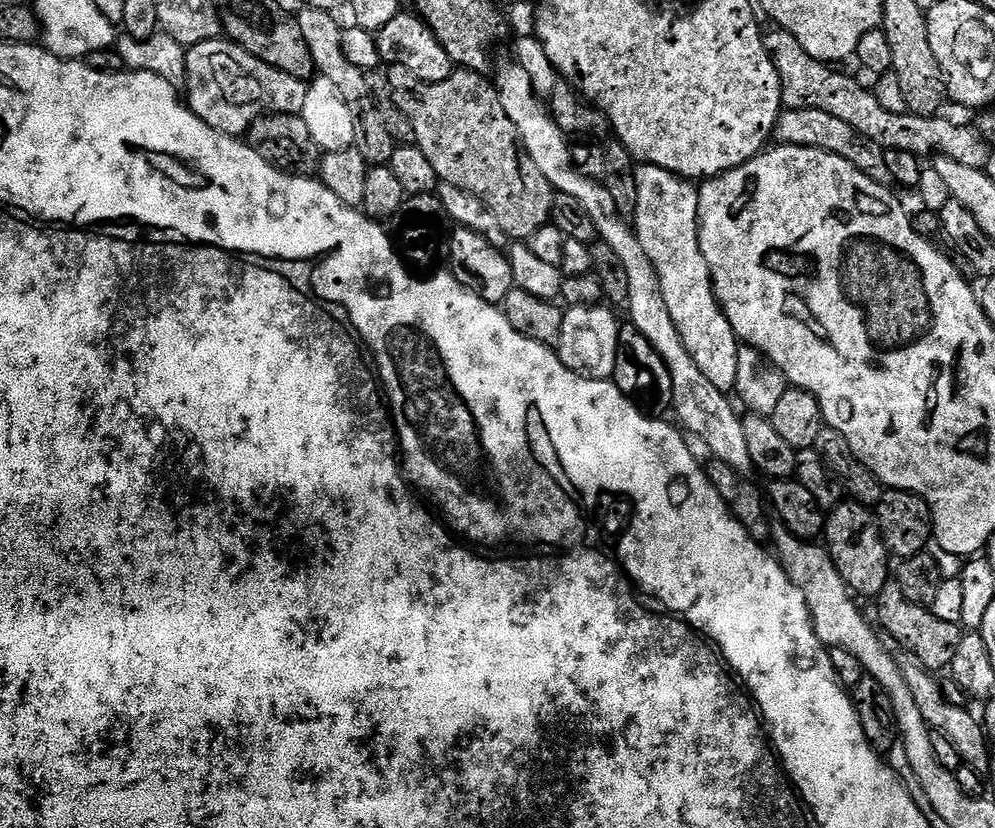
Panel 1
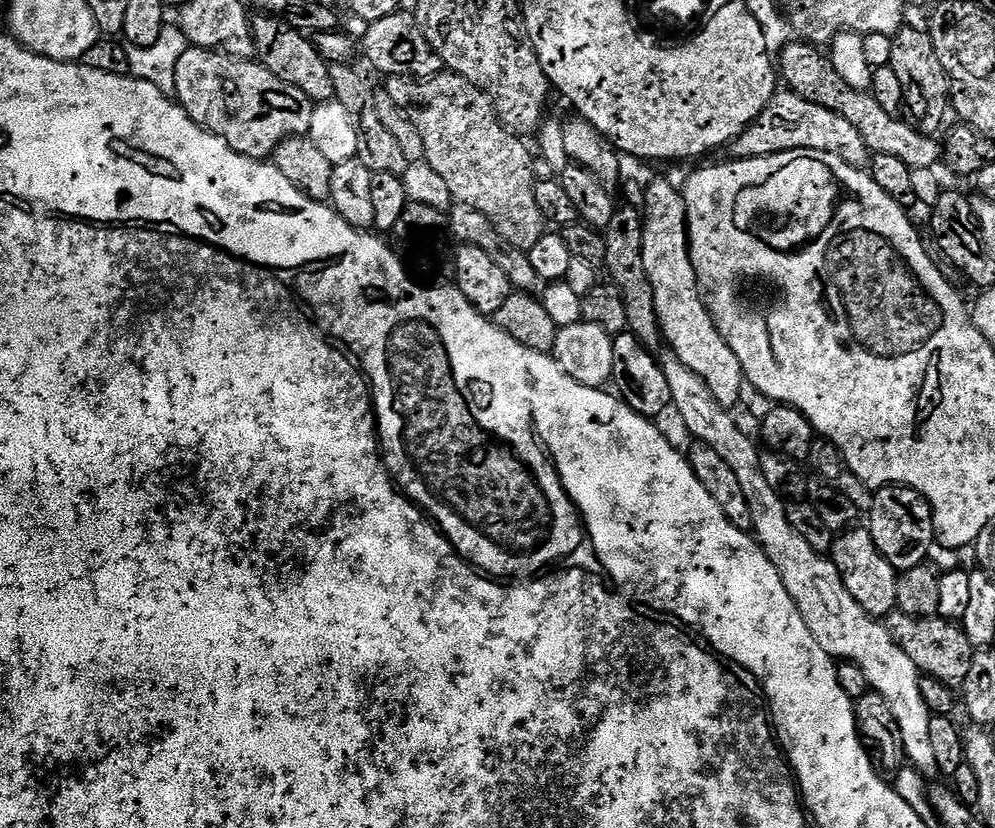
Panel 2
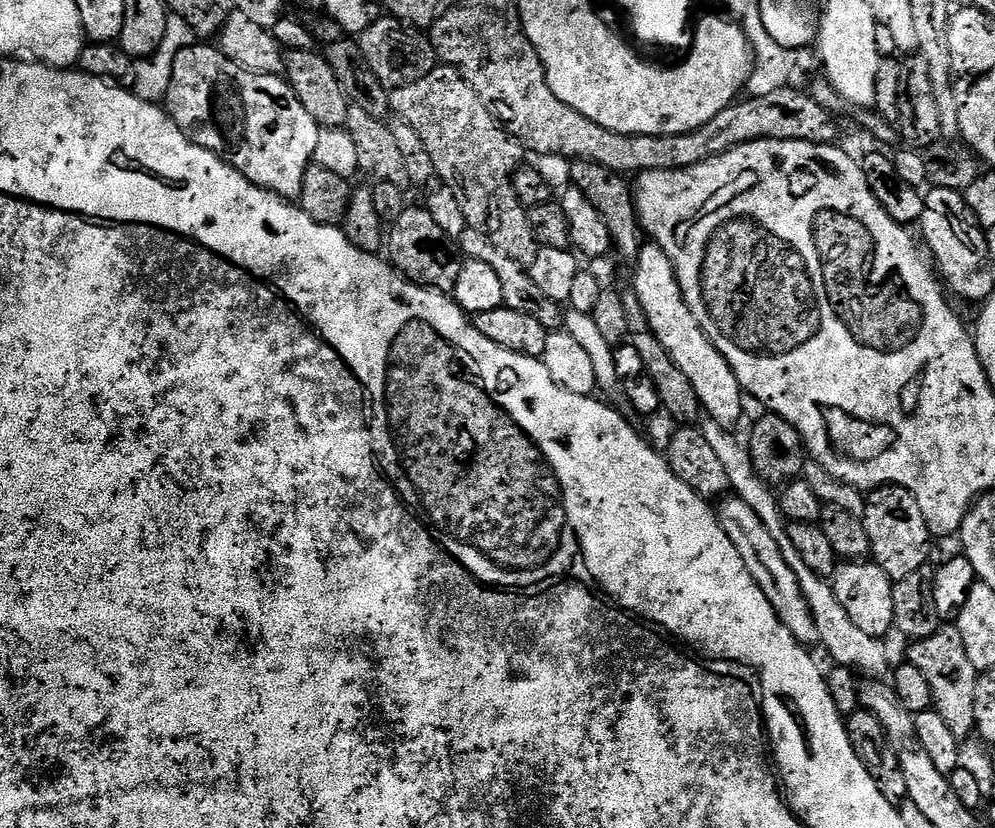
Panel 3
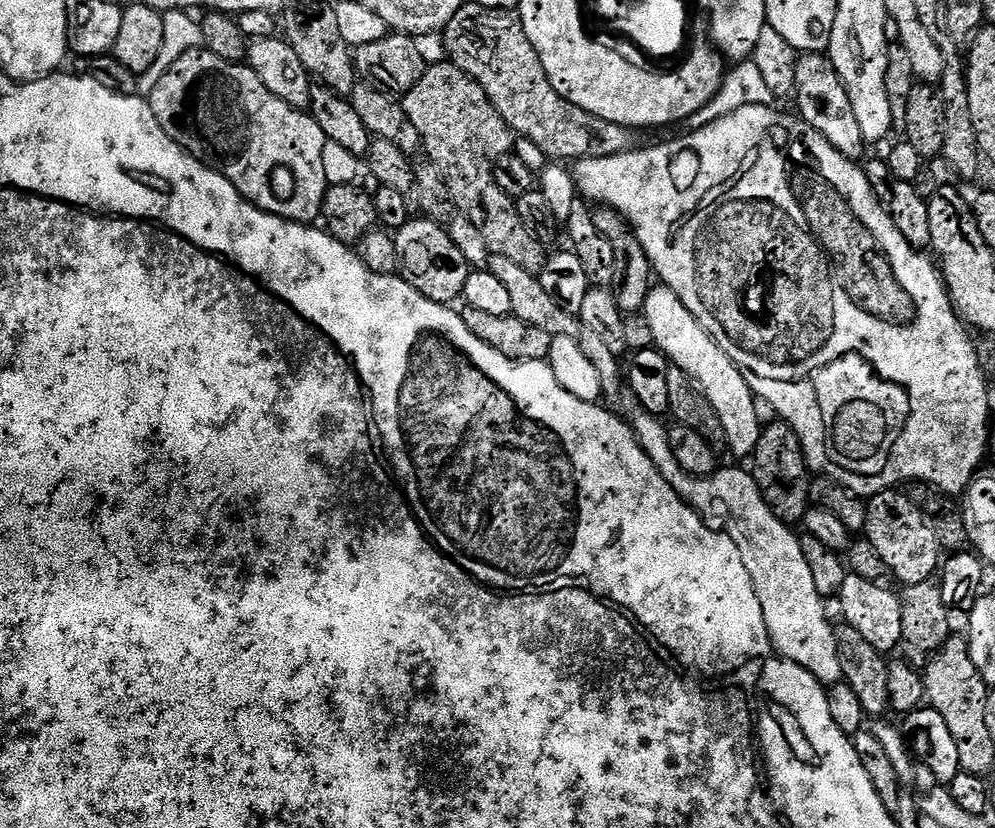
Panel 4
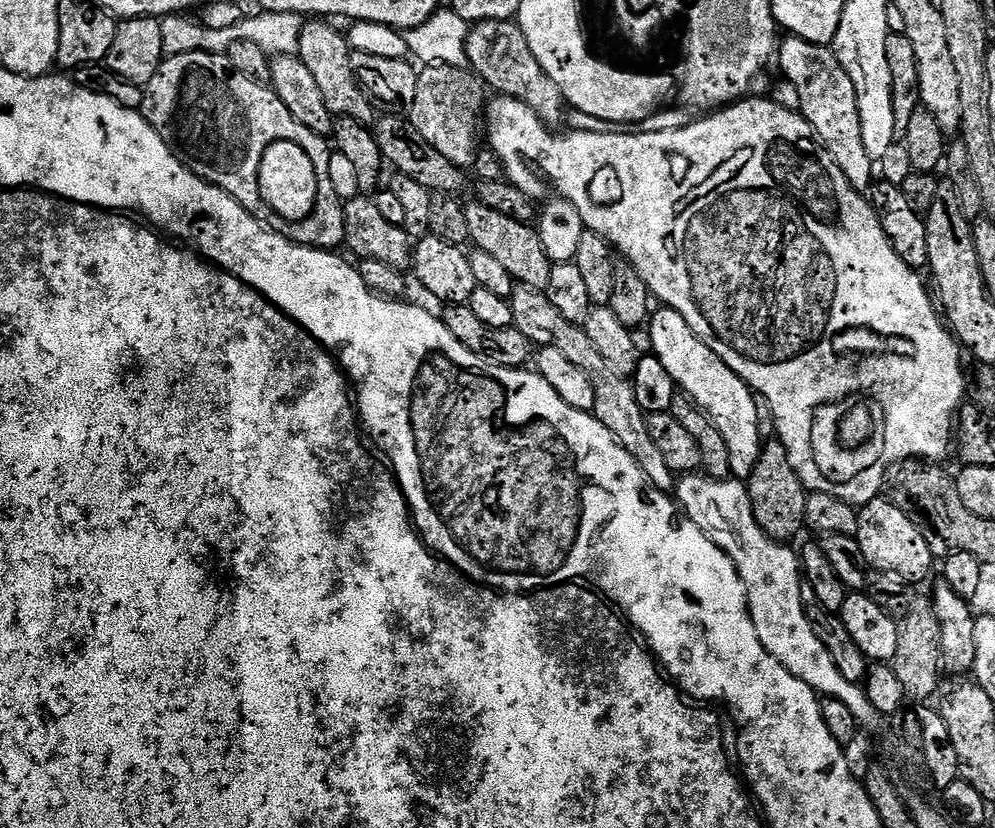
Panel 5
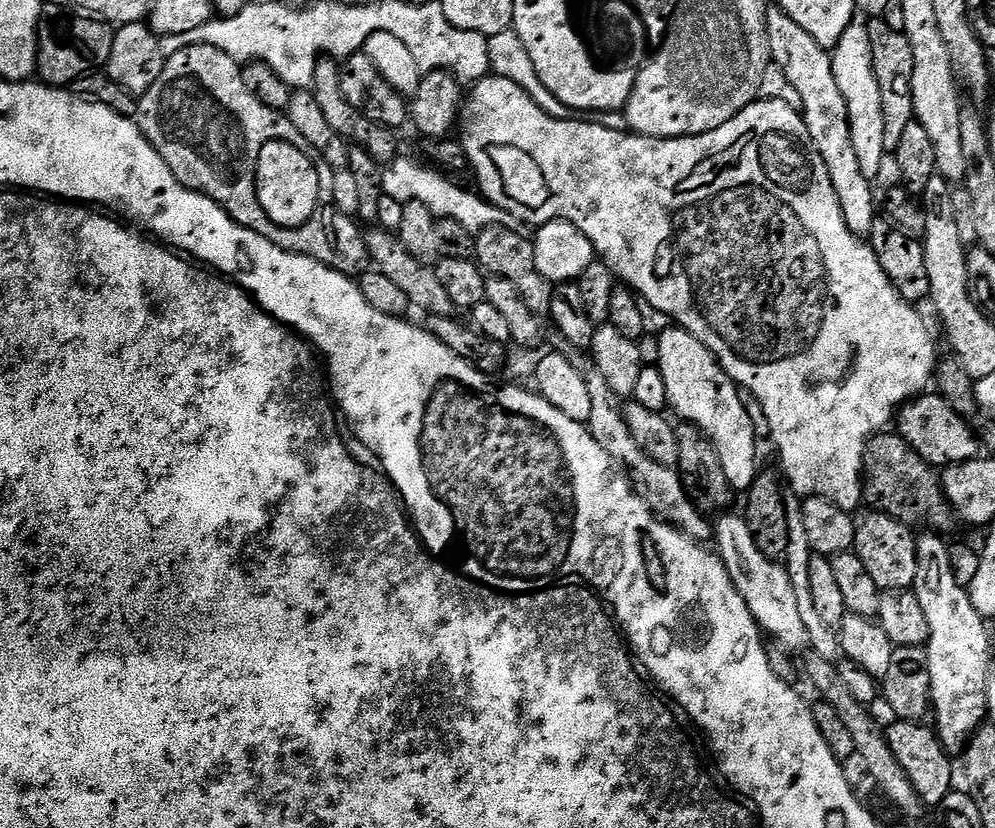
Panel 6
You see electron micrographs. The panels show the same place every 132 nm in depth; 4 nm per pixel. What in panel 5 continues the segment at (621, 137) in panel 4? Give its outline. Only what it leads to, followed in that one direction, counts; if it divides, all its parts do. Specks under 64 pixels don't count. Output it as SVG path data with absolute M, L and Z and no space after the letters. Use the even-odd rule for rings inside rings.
M482 20L471 25L466 42L466 52L471 71L493 93L509 96L534 110L538 118L549 126L565 123L566 101L561 96L558 86L538 66L538 58L534 58L534 50L530 50L530 42L526 42L526 34L522 34L519 23L512 20Z

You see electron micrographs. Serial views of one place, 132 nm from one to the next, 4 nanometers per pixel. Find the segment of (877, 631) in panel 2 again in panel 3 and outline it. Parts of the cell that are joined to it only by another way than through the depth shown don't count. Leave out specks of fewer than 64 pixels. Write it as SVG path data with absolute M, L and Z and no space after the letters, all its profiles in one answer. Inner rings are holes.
M711 418L703 421L702 431L706 442L710 442L710 446L718 453L718 458L722 461L726 474L730 474L731 489L739 496L739 499L744 500L762 518L762 522L770 530L773 538L784 549L784 557L787 558L788 564L791 565L796 576L800 579L800 585L812 611L812 617L818 626L819 643L824 644L825 650L836 659L833 661L837 665L859 670L861 673L863 673L862 671L868 672L864 674L872 678L883 677L885 675L883 672L888 668L888 648L884 645L885 641L881 637L865 634L859 626L854 626L854 622L850 622L850 614L846 614L846 610L842 610L831 583L825 577L816 574L810 566L806 566L806 562L802 560L798 550L792 548L786 527L786 517L780 513L777 493L757 474L756 467L752 464L751 451L745 445L743 448L732 437L733 433L729 429L717 424Z

